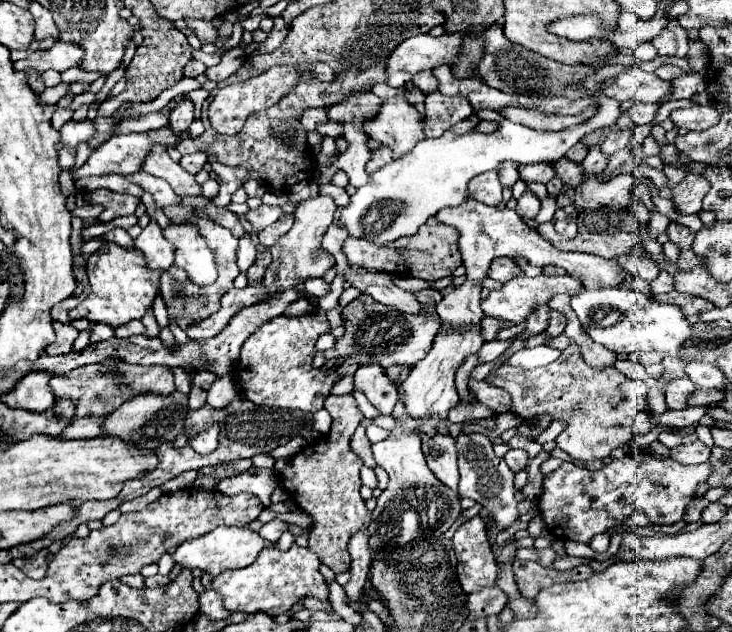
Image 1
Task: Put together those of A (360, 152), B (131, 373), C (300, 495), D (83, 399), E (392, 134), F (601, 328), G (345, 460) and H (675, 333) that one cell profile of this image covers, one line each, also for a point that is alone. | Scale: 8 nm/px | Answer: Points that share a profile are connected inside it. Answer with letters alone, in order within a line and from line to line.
A
B D
C G
E
F H

